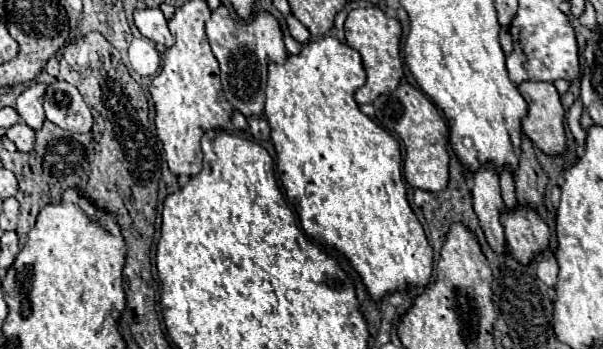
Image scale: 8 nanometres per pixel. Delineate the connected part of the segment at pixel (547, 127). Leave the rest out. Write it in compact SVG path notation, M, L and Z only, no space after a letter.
M523 81L519 93L527 101L527 115L521 121L525 135L547 155L565 151L565 111L553 83Z

